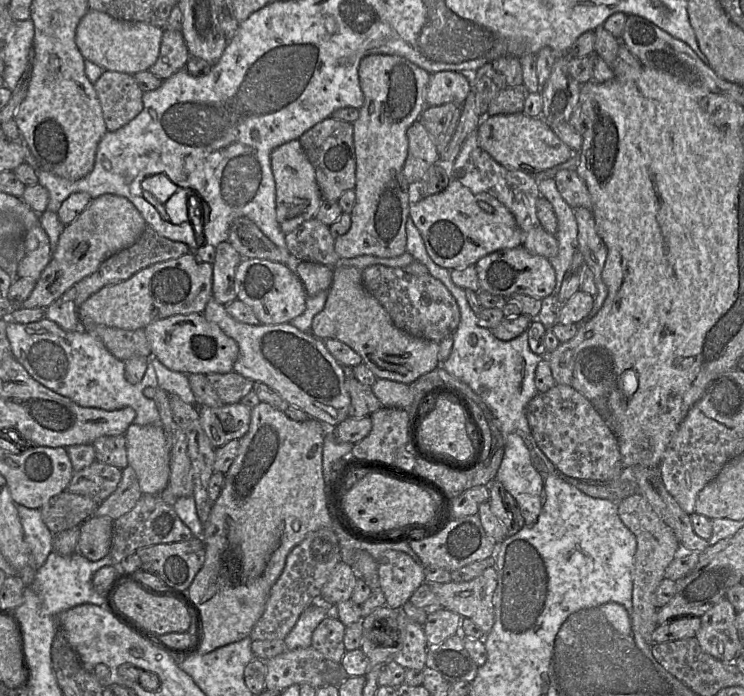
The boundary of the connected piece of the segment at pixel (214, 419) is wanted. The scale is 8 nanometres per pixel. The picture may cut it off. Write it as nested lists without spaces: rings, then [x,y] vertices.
[[[240,402],[220,407],[201,406],[199,413],[202,428],[215,449],[245,435],[251,418],[251,409]]]

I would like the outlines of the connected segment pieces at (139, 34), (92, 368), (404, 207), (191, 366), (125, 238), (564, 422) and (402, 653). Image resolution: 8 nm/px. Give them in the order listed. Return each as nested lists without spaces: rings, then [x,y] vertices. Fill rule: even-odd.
[[[89,9],[76,30],[76,45],[85,60],[105,71],[116,71],[135,75],[149,70],[160,53],[164,28],[145,22],[128,22],[110,15]]]
[[[46,317],[27,324],[9,321],[6,335],[16,360],[46,388],[82,407],[106,411],[131,407],[136,412],[132,424],[161,426],[156,403],[144,396],[142,382],[130,384],[125,378],[125,362],[113,356],[95,335],[81,329],[64,330]]]
[[[373,54],[364,57],[358,69],[359,82],[364,94],[364,103],[359,109],[359,117],[353,122],[353,138],[356,157],[356,183],[355,183],[355,204],[351,211],[351,226],[347,233],[335,239],[334,248],[341,259],[354,258],[362,255],[371,255],[380,258],[394,258],[406,252],[406,221],[409,217],[410,197],[409,183],[402,174],[402,169],[408,154],[407,130],[416,122],[422,112],[427,107],[425,96],[426,89],[430,80],[430,73],[404,57],[396,55]]]
[[[202,313],[173,315],[150,323],[144,328],[145,336],[151,348],[151,355],[170,370],[189,374],[226,374],[233,371],[233,365],[239,353],[236,341],[225,335],[219,326],[209,322]]]
[[[103,194],[92,199],[85,210],[66,225],[59,237],[51,260],[20,308],[46,309],[77,282],[95,272],[103,261],[133,245],[147,223],[135,205],[123,196]]]
[[[571,385],[538,392],[526,406],[526,417],[537,445],[564,475],[591,482],[620,478],[624,467],[616,435],[604,416]]]
[[[402,608],[398,610],[397,623],[402,636],[402,647],[394,655],[393,661],[406,670],[424,669],[428,651],[424,627],[410,620]]]

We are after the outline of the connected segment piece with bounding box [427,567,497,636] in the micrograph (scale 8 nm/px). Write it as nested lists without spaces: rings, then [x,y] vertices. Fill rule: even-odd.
[[[494,567],[485,569],[479,576],[467,582],[427,584],[438,597],[443,609],[470,619],[481,628],[485,636],[491,631],[495,622],[493,597],[497,588]]]

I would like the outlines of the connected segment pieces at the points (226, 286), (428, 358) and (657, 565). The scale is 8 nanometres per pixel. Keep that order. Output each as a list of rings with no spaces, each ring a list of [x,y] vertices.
[[[229,241],[221,242],[215,248],[212,297],[226,305],[237,299],[236,269],[243,258]]]
[[[334,267],[333,281],[328,290],[326,303],[313,318],[310,333],[321,340],[335,339],[348,345],[378,379],[409,385],[439,367],[439,343],[414,337],[397,328],[383,306],[364,288],[362,270],[356,267]]]
[[[635,493],[618,503],[618,515],[623,524],[635,535],[637,541],[632,570],[632,622],[634,628],[650,644],[657,627],[654,593],[664,579],[664,572],[670,562],[680,552],[680,542],[674,532],[653,510],[648,500]]]

